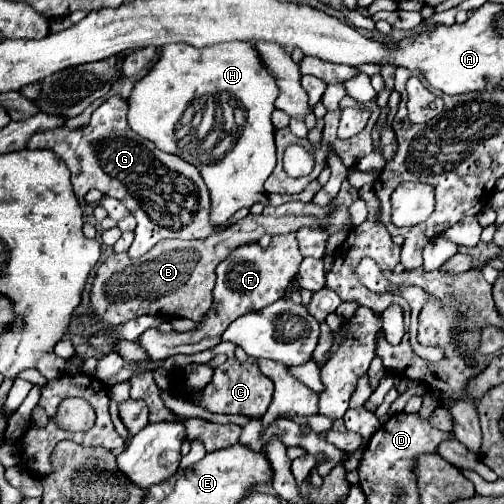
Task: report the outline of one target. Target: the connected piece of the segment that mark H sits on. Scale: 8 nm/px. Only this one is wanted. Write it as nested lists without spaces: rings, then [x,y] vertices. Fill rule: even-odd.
[[[221,42],[217,46],[205,46],[205,48],[193,48],[189,44],[169,44],[169,46],[161,48],[159,60],[151,66],[151,70],[131,90],[131,96],[127,98],[127,104],[129,104],[127,122],[129,122],[131,130],[141,134],[143,138],[149,138],[159,150],[169,152],[169,154],[179,154],[181,158],[185,154],[187,162],[197,166],[201,178],[205,180],[209,196],[211,196],[211,226],[219,228],[219,226],[229,226],[233,214],[241,208],[249,208],[255,202],[261,202],[265,206],[269,204],[263,184],[275,168],[275,144],[273,144],[275,128],[271,124],[271,112],[275,108],[273,106],[275,98],[277,98],[277,84],[275,84],[273,76],[263,68],[263,64],[257,56],[257,50],[251,44],[247,44],[247,42]],[[229,96],[237,98],[239,104],[243,106],[245,116],[247,116],[247,124],[243,126],[243,132],[237,138],[235,146],[219,162],[203,162],[201,156],[195,156],[195,154],[199,154],[197,152],[197,150],[201,150],[199,142],[203,142],[203,140],[193,140],[193,142],[181,146],[181,142],[175,140],[175,124],[181,120],[187,106],[213,104],[215,106],[215,124],[223,124],[223,126],[213,126],[213,130],[223,128],[227,134],[231,134],[233,120],[225,120],[225,112],[227,112],[225,108],[229,108],[229,106],[233,108],[233,102],[229,102]]]

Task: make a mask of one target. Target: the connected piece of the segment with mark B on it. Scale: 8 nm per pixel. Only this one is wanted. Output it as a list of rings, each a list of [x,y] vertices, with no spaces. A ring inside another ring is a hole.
[[[249,214],[249,216],[241,218],[241,220],[237,220],[233,226],[229,226],[229,230],[215,232],[215,234],[211,234],[209,238],[203,238],[203,240],[161,240],[161,242],[155,244],[145,256],[141,256],[141,258],[137,258],[137,260],[129,258],[127,252],[111,254],[111,256],[99,266],[99,272],[97,272],[97,276],[95,276],[95,282],[93,282],[93,288],[91,288],[91,308],[97,312],[97,318],[99,318],[103,324],[109,324],[109,326],[123,324],[123,322],[133,320],[133,318],[143,316],[143,314],[151,314],[151,316],[159,316],[159,314],[163,314],[163,316],[183,316],[183,318],[191,318],[193,322],[199,322],[199,320],[203,320],[203,316],[205,316],[207,310],[211,308],[211,290],[213,290],[213,284],[215,284],[215,266],[217,266],[221,260],[225,260],[225,258],[231,254],[231,250],[235,250],[239,244],[257,242],[263,234],[271,234],[271,236],[275,236],[275,234],[287,234],[287,232],[295,232],[297,228],[303,228],[303,226],[313,226],[313,228],[317,228],[315,218],[313,218],[313,216],[283,216],[283,218],[273,218],[273,216],[263,216],[263,214],[259,214],[259,216]]]

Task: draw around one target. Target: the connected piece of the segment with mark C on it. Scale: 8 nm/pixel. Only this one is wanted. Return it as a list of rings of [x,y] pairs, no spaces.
[[[229,358],[225,364],[215,368],[211,384],[207,384],[201,406],[219,412],[219,414],[249,414],[249,416],[263,416],[271,404],[273,396],[273,382],[259,370],[259,364],[255,358],[247,358],[247,362],[239,362],[235,358]]]

